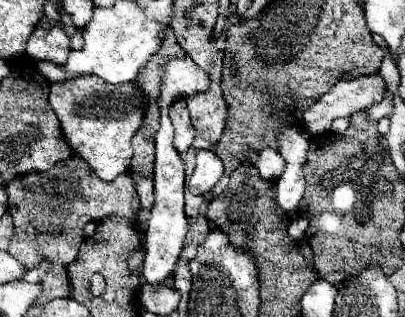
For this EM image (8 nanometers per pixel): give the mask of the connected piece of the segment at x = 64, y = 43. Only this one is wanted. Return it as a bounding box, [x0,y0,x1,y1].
[27,24,71,64]

